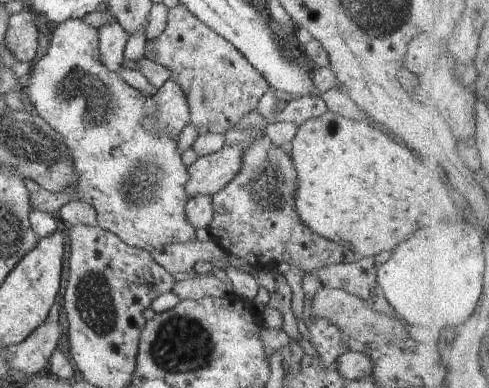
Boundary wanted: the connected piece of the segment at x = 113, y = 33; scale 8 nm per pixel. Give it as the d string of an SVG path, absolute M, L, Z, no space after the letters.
M116 19L99 27L97 32L101 63L110 71L117 72L122 68L123 53L129 35Z

